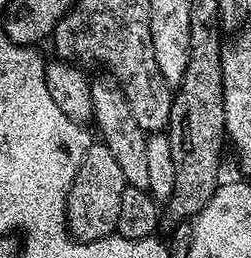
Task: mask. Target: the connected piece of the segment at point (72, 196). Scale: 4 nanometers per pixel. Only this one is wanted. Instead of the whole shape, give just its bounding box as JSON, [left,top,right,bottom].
[65,142,126,242]

